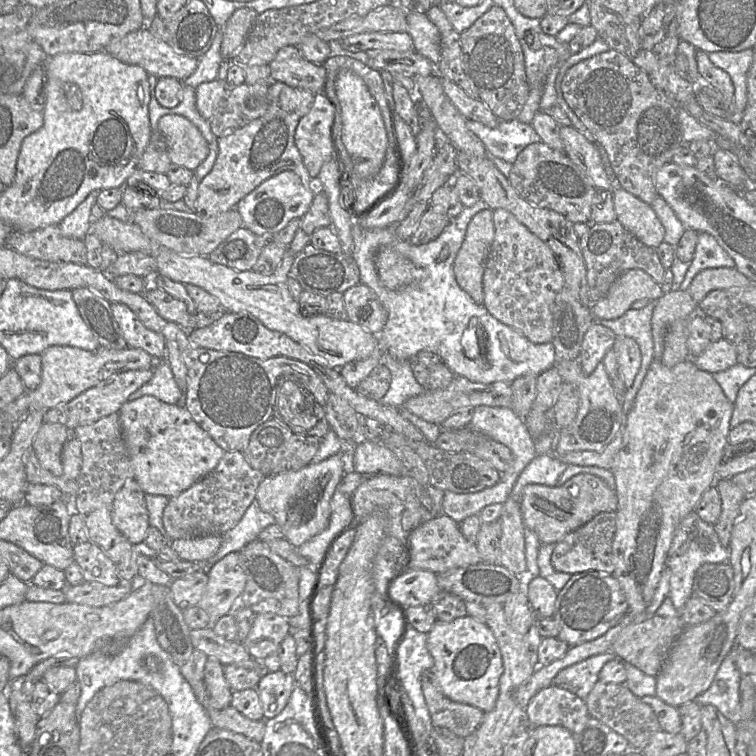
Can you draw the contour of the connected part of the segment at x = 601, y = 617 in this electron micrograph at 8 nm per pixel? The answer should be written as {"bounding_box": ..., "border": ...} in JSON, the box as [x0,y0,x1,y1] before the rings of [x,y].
{"bounding_box":[553,571,628,646],"border":[[[584,571],[573,574],[557,593],[553,619],[559,626],[558,638],[569,646],[592,641],[617,625],[628,613],[628,602],[612,574]]]}

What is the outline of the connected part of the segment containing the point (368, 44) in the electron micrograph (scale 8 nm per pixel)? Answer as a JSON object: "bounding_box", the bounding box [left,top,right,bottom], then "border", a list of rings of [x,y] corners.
{"bounding_box":[339,32,414,52],"border":[[[366,32],[346,36],[339,40],[342,47],[350,52],[367,50],[414,50],[411,35],[407,32]]]}

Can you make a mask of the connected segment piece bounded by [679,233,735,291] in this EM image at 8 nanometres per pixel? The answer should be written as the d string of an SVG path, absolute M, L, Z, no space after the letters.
M699 233L693 259L679 290L688 290L694 277L702 270L722 267L733 268L735 261L712 235Z

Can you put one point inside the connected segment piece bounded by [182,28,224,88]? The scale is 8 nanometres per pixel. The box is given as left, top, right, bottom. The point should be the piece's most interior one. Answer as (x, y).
(208, 64)

